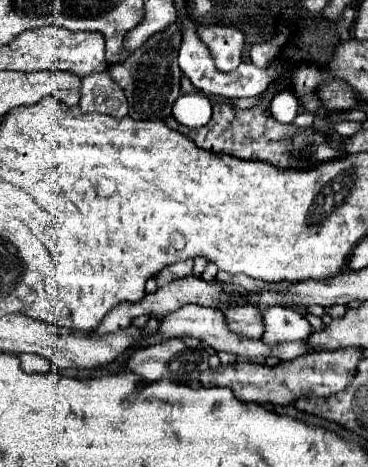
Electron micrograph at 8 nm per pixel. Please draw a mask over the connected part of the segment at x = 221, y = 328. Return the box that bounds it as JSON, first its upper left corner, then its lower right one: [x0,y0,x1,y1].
[157,305,311,361]

